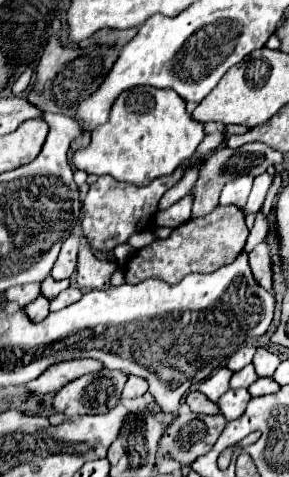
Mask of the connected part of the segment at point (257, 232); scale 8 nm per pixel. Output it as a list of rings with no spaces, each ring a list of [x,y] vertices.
[[[257,211],[255,213],[255,225],[253,225],[253,229],[251,229],[251,233],[249,233],[249,239],[247,239],[247,245],[245,245],[245,251],[249,253],[257,243],[261,243],[261,241],[265,241],[265,237],[267,237],[267,233],[269,233],[269,225],[267,225],[267,221],[265,221],[265,217],[263,217],[263,213],[261,211]]]

